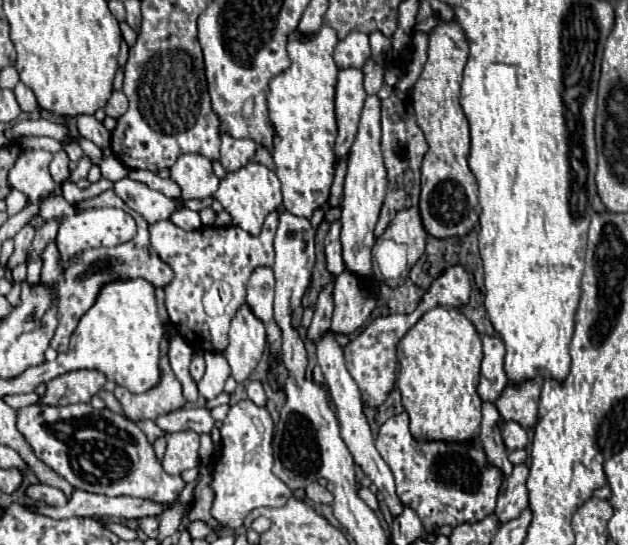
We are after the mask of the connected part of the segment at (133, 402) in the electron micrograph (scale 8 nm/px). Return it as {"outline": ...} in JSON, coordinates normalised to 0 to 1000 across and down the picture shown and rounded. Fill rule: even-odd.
{"outline":[[[264,655],[255,659],[255,681],[258,681],[255,703],[223,725],[217,725],[191,706],[182,714],[182,725],[191,736],[197,761],[204,769],[210,769],[210,772],[242,769],[245,772],[248,765],[280,754],[296,743],[296,732],[290,725],[290,703],[277,692]]]}

